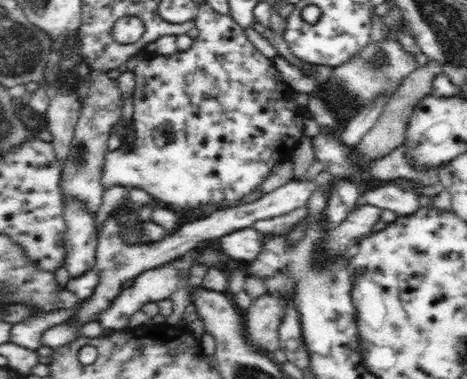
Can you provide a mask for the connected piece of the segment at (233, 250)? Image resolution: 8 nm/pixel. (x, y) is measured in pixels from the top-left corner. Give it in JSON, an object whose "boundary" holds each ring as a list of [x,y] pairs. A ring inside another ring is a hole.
{"boundary":[[[252,227],[238,229],[219,238],[220,251],[230,260],[250,262],[261,251],[263,234]]]}

